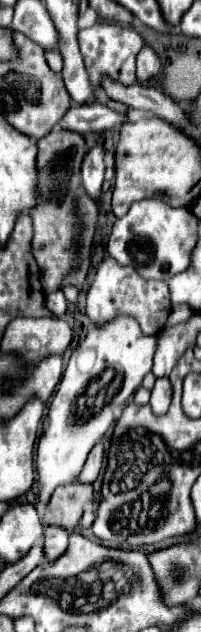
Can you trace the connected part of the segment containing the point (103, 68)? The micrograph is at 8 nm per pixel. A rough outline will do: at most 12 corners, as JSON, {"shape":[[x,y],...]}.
{"shape":[[97,21],[79,29],[81,55],[97,93],[103,77],[135,83],[145,45],[135,29]]}

